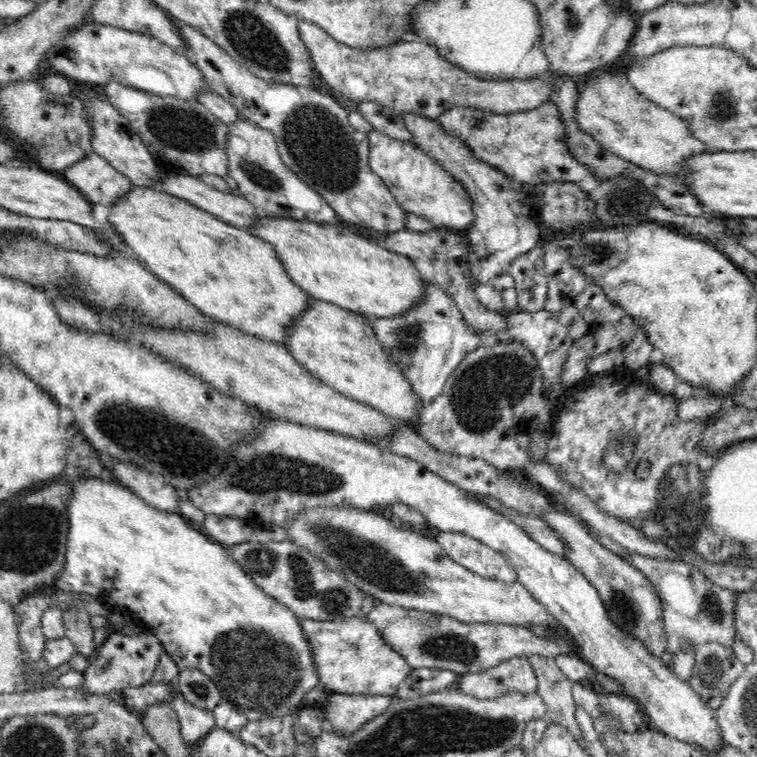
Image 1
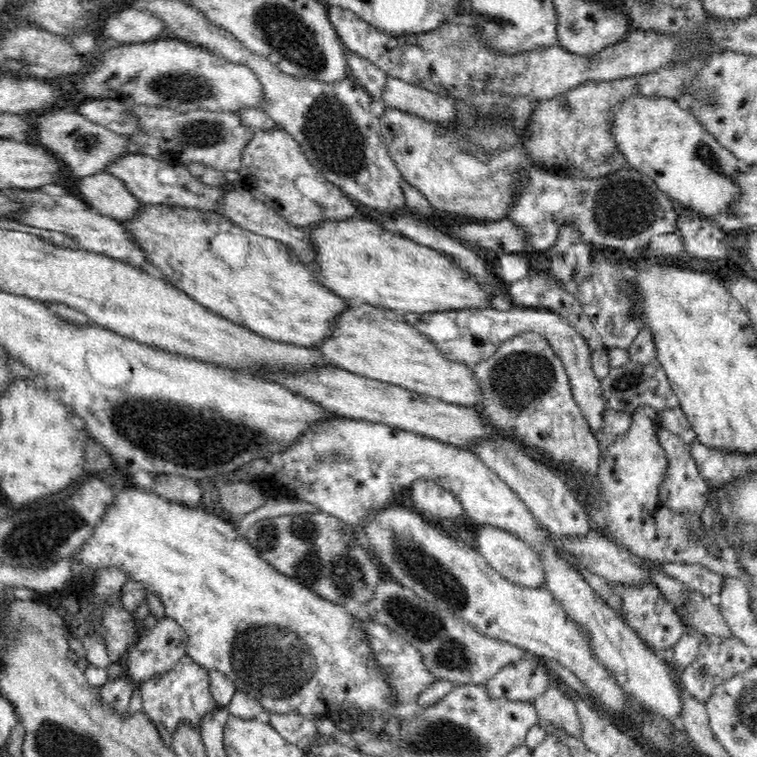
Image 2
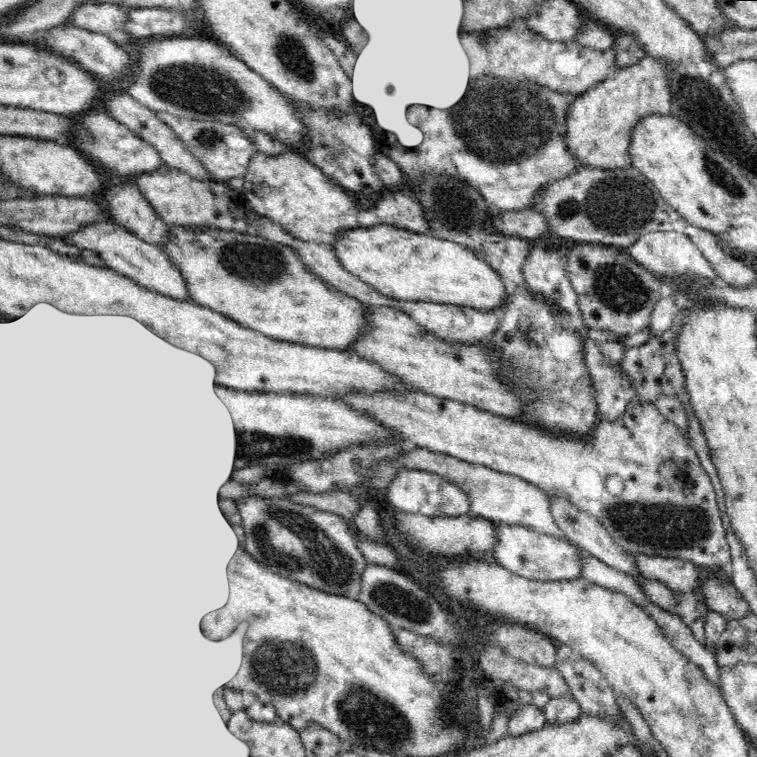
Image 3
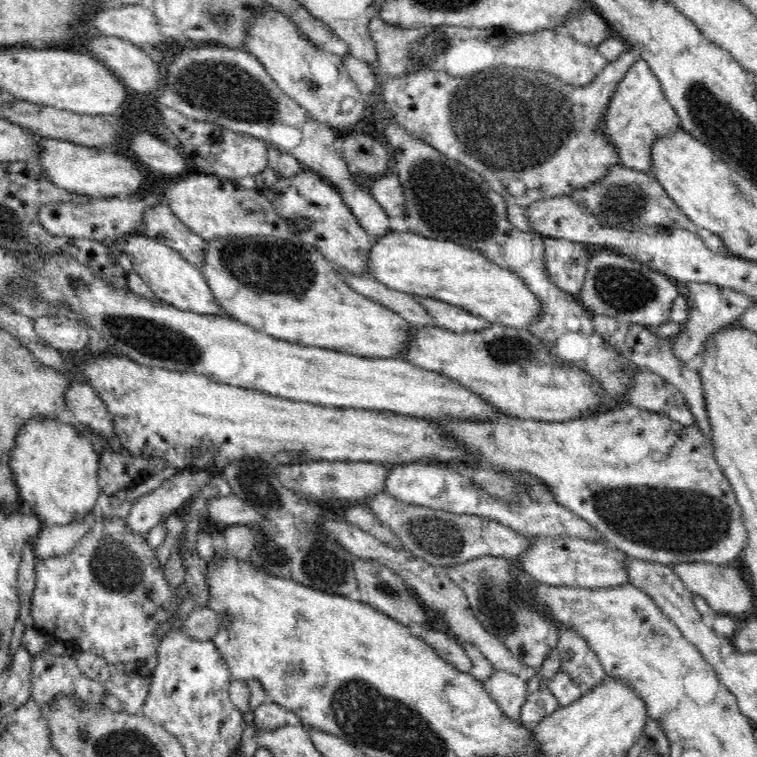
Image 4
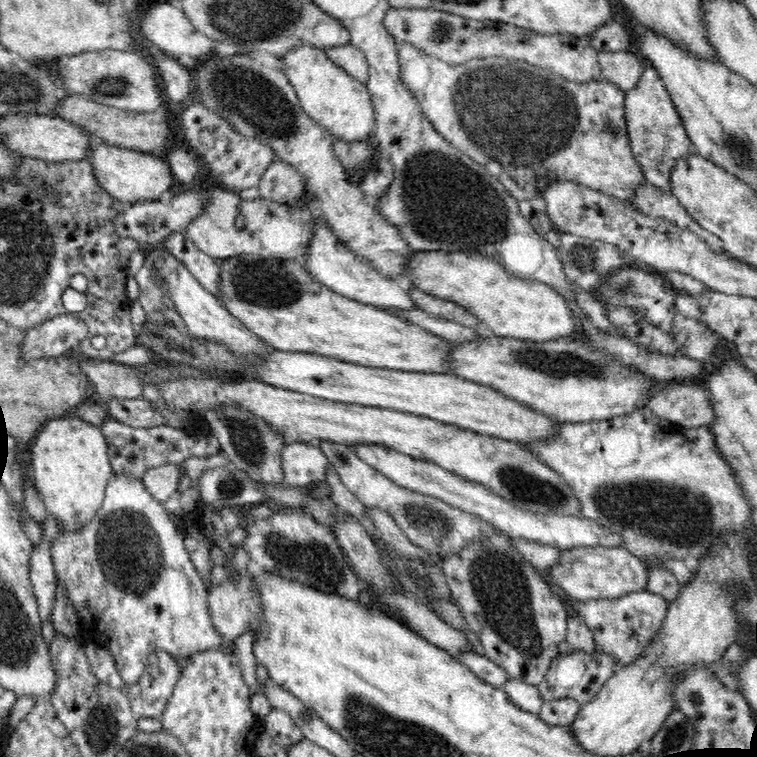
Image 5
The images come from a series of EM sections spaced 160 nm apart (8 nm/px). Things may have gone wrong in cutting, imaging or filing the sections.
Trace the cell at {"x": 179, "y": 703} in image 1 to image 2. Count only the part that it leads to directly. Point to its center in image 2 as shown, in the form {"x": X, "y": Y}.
{"x": 212, "y": 729}

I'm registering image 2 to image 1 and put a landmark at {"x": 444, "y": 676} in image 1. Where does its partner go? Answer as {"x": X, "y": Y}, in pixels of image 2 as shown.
{"x": 446, "y": 689}

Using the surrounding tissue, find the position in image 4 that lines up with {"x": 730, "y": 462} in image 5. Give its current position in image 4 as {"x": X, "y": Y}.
{"x": 748, "y": 464}

